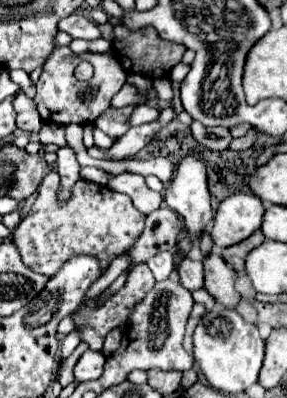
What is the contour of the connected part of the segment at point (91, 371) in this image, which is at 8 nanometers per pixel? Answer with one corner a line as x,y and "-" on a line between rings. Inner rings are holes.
88,349
76,363
74,367
74,377
76,381
92,381
92,379
98,379
104,371
104,363
106,363
106,357
104,353
100,351
92,351

